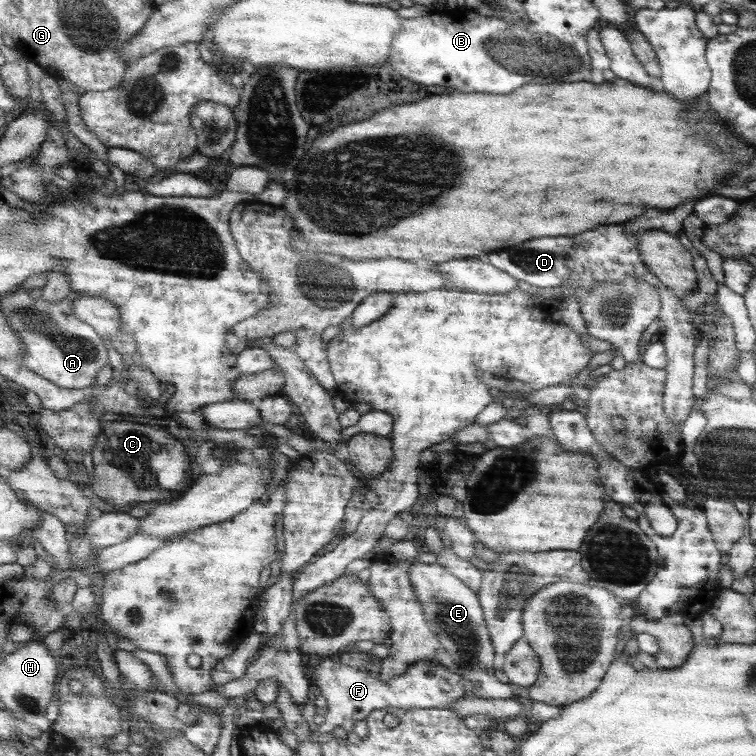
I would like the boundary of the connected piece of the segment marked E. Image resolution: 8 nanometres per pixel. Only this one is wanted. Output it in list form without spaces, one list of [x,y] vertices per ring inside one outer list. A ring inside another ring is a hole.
[[[417,560],[409,562],[409,579],[415,599],[421,605],[427,628],[437,635],[439,648],[443,648],[457,665],[463,681],[463,697],[475,696],[483,699],[511,699],[516,696],[512,685],[501,683],[494,676],[493,646],[482,618],[476,592],[461,583],[438,563],[426,564]]]

